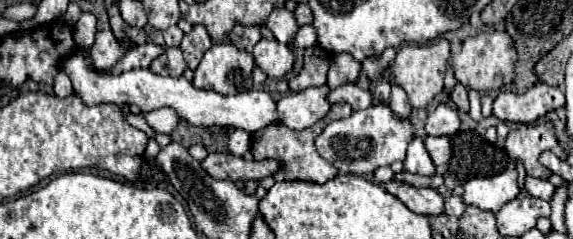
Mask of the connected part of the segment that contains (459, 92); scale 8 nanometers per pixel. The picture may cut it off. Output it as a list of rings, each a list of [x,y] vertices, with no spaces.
[[[460,83],[454,85],[454,89],[450,93],[450,99],[456,103],[456,107],[460,111],[468,111],[468,93],[466,93],[466,89]]]

